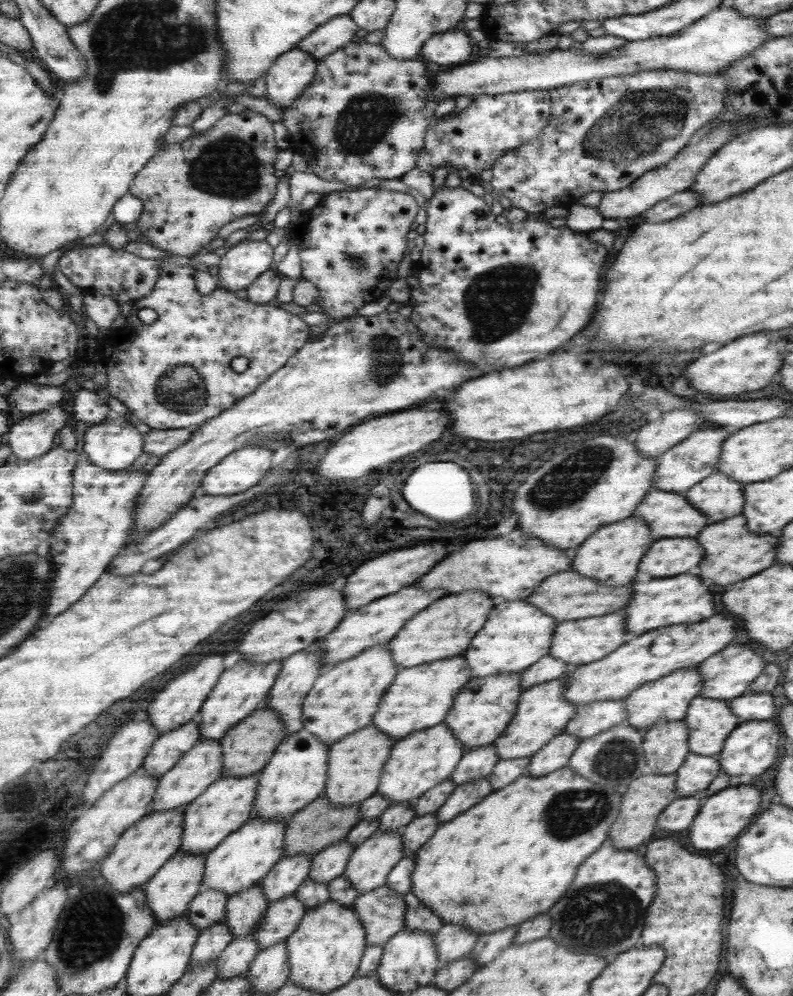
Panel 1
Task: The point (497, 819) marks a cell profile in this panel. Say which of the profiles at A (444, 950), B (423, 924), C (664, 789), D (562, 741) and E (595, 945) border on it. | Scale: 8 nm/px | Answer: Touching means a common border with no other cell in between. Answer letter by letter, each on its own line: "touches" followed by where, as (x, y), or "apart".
A: touches (461, 925)
B: touches (426, 907)
C: touches (616, 816)
D: touches (546, 773)
E: touches (574, 873)

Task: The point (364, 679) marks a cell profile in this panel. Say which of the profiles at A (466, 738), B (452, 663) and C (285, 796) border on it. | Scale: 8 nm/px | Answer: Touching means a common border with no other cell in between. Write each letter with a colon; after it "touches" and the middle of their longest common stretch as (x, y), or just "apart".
A: apart
B: touches (382, 696)
C: touches (315, 736)

